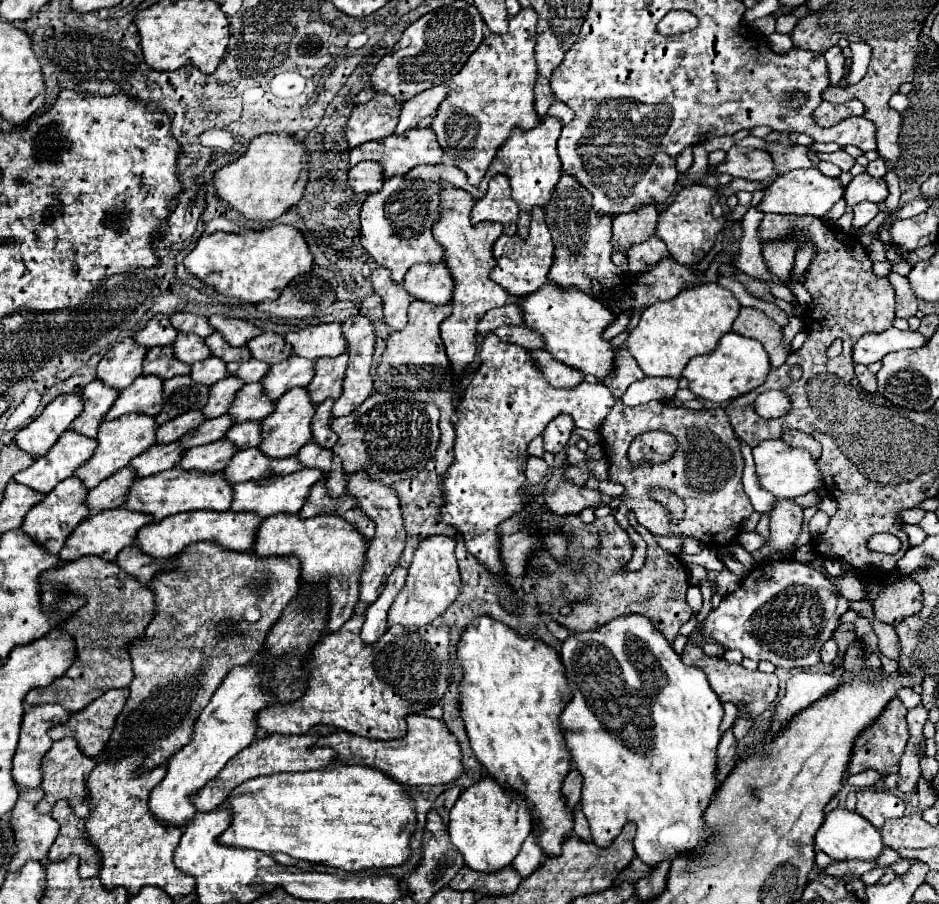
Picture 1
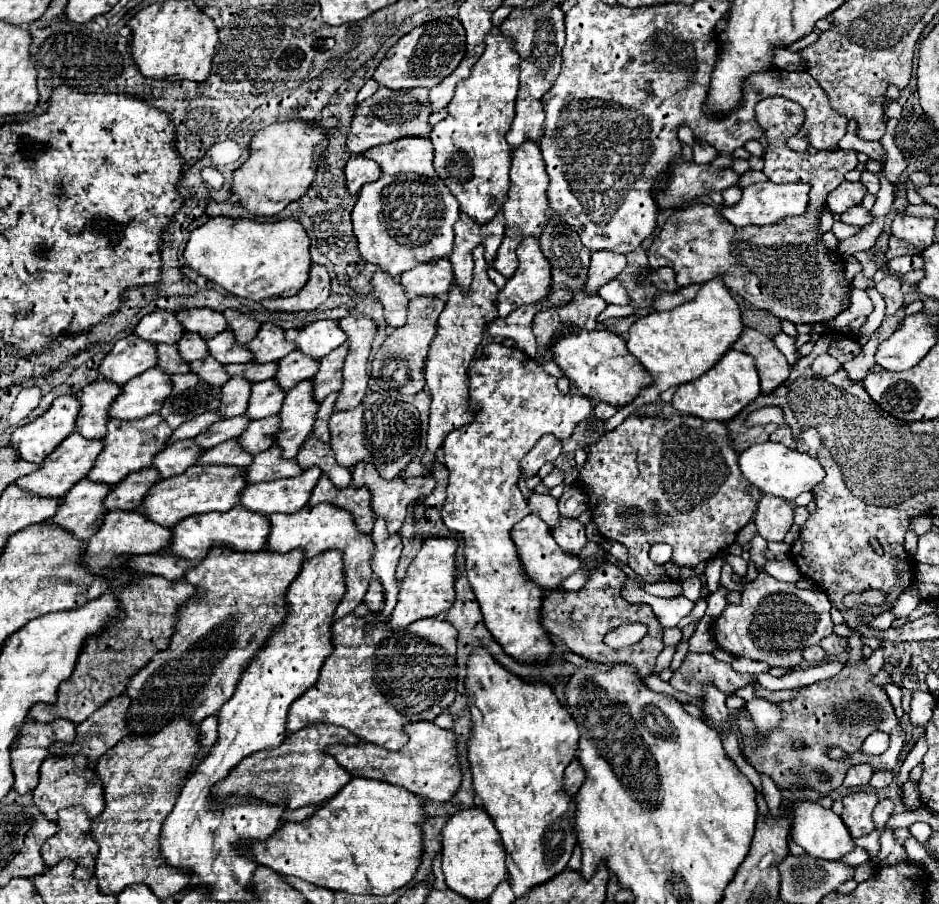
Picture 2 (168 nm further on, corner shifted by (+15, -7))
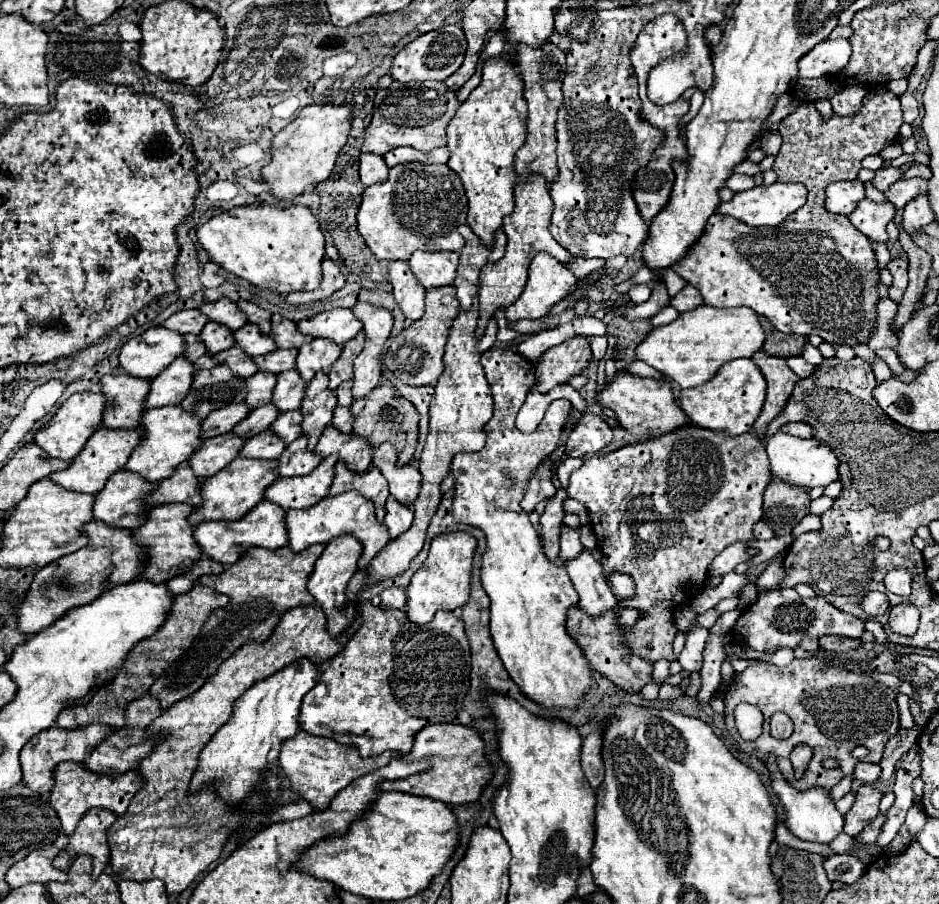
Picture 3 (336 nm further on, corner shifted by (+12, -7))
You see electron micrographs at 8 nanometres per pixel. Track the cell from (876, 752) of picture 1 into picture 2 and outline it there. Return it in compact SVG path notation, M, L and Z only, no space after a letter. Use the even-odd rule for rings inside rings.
M853 632L853 636L849 638L849 646L851 646L849 664L837 676L815 682L811 686L803 686L791 700L777 702L777 706L783 712L783 720L763 740L757 740L757 728L753 726L753 720L749 718L747 710L741 710L735 716L735 726L743 736L745 760L757 772L771 776L773 782L783 790L811 788L821 796L827 796L843 784L845 772L853 764L867 762L873 766L873 770L893 770L893 766L899 762L899 754L905 744L905 734L899 726L899 718L895 716L889 696L881 686L873 684L873 676L885 664L883 648L875 650L869 658L861 662L863 644L859 632ZM875 730L889 734L889 748L879 756L871 756L861 750L863 740ZM795 740L803 740L807 746L803 750L793 750L791 744ZM829 746L839 746L841 750L845 750L847 760L831 760L825 754ZM823 772L831 774L831 780L823 782L821 780Z

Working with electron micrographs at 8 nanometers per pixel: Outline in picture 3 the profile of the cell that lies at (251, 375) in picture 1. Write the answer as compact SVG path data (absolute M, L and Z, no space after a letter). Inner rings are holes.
M274 350L272 354L264 354L264 356L256 356L252 358L254 364L260 370L268 370L272 374L280 374L284 370L292 370L294 368L294 360L296 360L296 350Z

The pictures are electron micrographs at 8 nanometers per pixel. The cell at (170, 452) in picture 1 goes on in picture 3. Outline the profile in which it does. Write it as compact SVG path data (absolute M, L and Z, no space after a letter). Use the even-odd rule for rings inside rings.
M220 434L214 438L206 438L188 458L188 464L198 478L206 478L208 474L216 474L216 470L222 470L232 458L236 458L242 438L236 438L236 434Z

